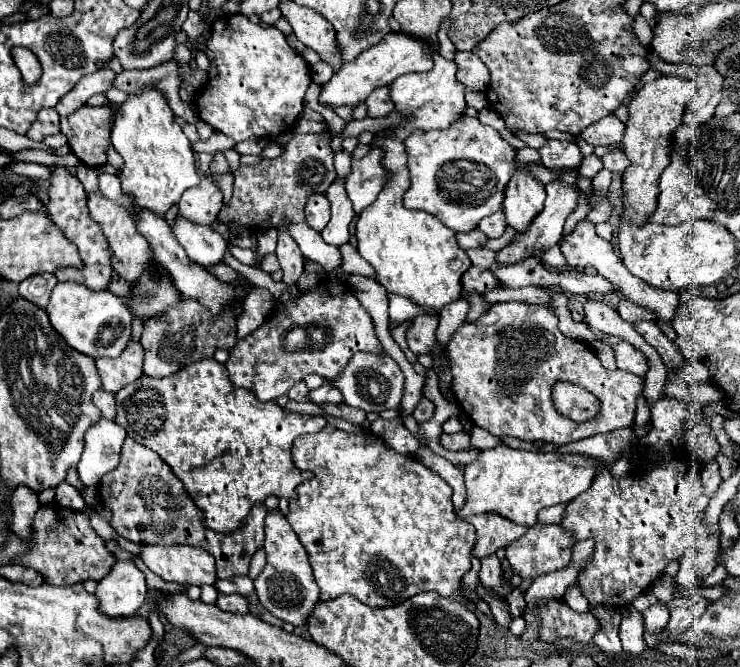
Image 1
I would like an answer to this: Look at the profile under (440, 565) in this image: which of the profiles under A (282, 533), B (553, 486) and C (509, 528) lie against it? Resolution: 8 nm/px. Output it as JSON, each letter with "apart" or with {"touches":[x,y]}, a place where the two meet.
{"A":{"touches":[306,554]},"B":{"touches":[458,517]},"C":{"touches":[475,534]}}

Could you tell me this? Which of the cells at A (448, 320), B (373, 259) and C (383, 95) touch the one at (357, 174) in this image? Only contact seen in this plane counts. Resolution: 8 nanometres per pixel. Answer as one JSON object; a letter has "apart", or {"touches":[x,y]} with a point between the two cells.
{"A":"apart","B":{"touches":[387,180]},"C":"apart"}

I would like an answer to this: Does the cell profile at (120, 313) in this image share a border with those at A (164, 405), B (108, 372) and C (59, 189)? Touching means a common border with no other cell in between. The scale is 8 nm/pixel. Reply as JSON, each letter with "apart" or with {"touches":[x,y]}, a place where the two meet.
{"A":"apart","B":{"touches":[115,356]},"C":{"touches":[83,285]}}

